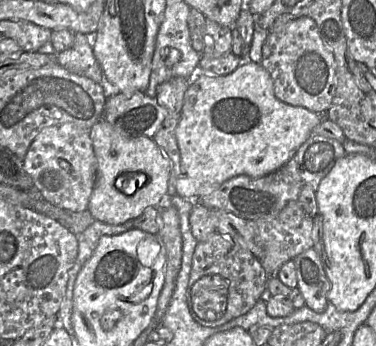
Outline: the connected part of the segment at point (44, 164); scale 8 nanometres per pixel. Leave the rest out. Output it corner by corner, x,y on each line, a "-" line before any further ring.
73,123
45,128
34,139
24,159
24,168
41,197
54,206
72,212
88,209
97,174
90,130

